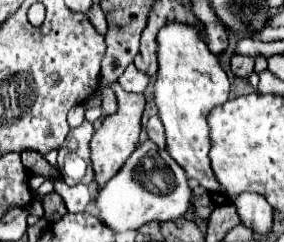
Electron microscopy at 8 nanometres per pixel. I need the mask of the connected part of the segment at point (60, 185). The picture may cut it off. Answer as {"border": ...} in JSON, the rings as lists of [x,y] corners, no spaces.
{"border":[[[54,178],[52,184],[54,184],[54,192],[56,192],[58,196],[62,196],[68,212],[84,212],[86,204],[92,200],[90,186],[86,184],[68,186],[68,184],[66,184],[64,180],[60,180],[60,178]]]}

